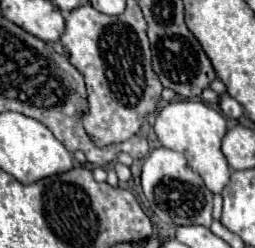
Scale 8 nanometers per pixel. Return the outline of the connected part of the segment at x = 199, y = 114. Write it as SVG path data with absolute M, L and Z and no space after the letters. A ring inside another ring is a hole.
M200 100L168 102L162 110L158 110L154 132L162 146L182 152L188 158L190 168L202 176L208 190L212 190L214 194L220 194L224 190L230 180L230 166L220 150L220 142L226 134L226 118L218 110Z

